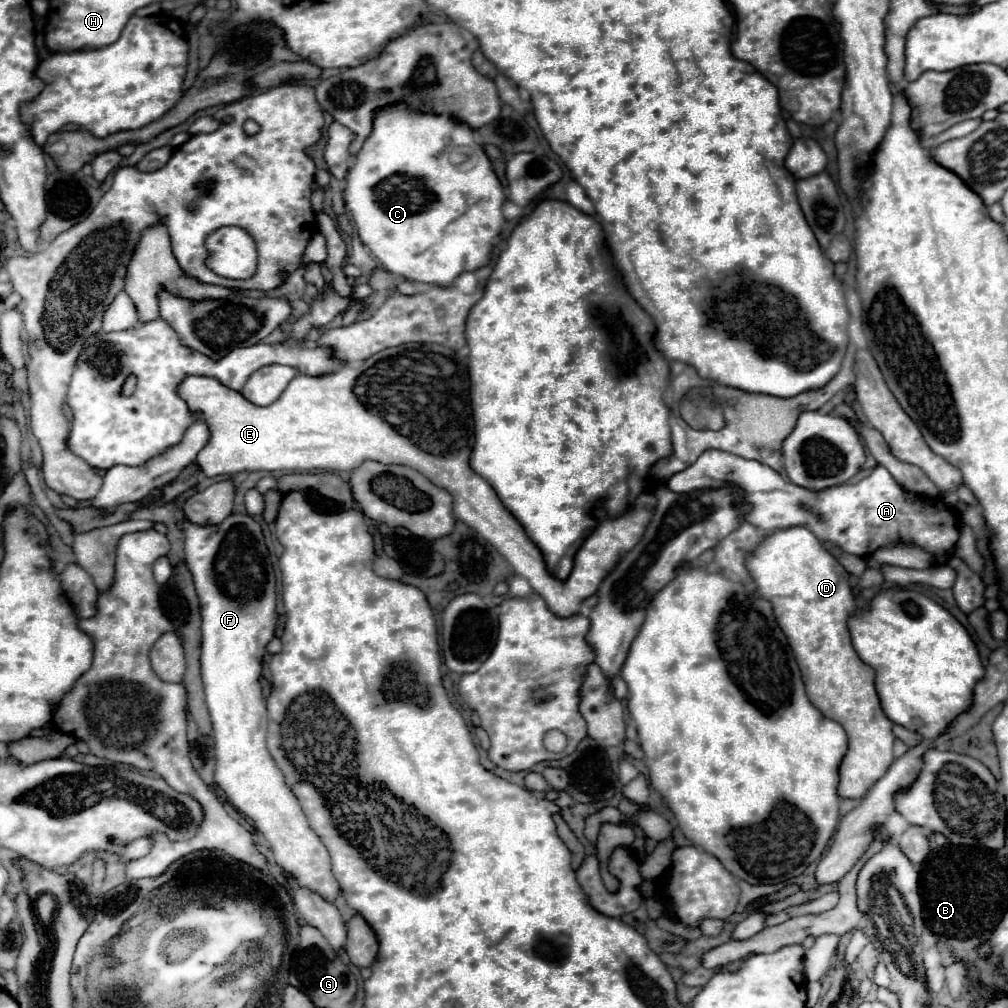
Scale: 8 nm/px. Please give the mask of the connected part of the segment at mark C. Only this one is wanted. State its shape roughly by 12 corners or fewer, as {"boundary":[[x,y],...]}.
{"boundary":[[375,116],[345,208],[379,264],[489,264],[503,184],[467,126]]}

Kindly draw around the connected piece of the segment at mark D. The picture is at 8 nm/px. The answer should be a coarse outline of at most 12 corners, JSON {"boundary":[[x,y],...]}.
{"boundary":[[805,526],[745,560],[809,700],[849,750],[839,796],[893,762],[875,672],[855,652],[849,572]]}

